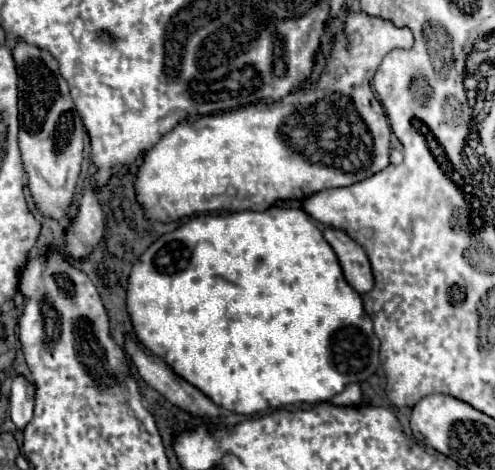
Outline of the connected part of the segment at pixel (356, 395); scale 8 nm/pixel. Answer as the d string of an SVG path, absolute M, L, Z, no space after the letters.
M348 385L342 393L332 397L334 405L358 405L362 401L362 391L358 385Z

